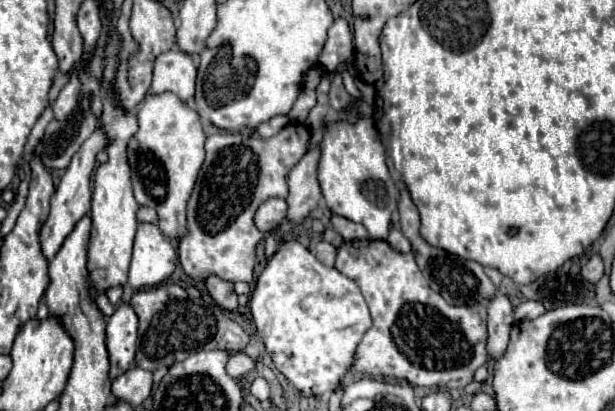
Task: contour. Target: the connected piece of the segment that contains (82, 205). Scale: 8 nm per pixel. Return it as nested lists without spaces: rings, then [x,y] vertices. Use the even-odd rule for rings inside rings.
[[[99,124],[99,126],[95,128],[95,132],[93,132],[93,134],[83,142],[83,146],[77,150],[77,154],[71,158],[69,168],[65,170],[61,182],[57,184],[57,188],[55,188],[55,192],[53,192],[53,196],[51,196],[49,216],[47,216],[47,220],[45,220],[43,228],[41,228],[41,236],[39,236],[41,252],[43,252],[43,256],[45,256],[47,260],[51,260],[51,258],[57,254],[57,250],[61,248],[63,240],[65,240],[67,234],[73,230],[73,226],[75,226],[85,214],[89,214],[89,210],[91,210],[91,174],[93,174],[95,162],[97,162],[95,156],[97,156],[97,152],[105,150],[107,146],[109,146],[109,138],[107,138],[103,126]]]

